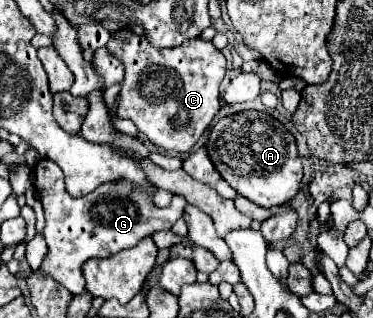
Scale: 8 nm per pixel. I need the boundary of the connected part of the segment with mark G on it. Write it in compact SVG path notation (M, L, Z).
M41 159L35 165L35 189L45 211L43 239L47 243L47 255L39 269L67 287L73 295L79 295L85 289L81 265L87 259L111 257L123 249L135 247L147 235L171 229L173 223L181 219L187 204L185 197L175 195L169 207L159 209L147 195L141 195L137 187L129 187L129 183L105 183L93 193L75 199L65 189L61 169L57 163L49 163L49 159Z

